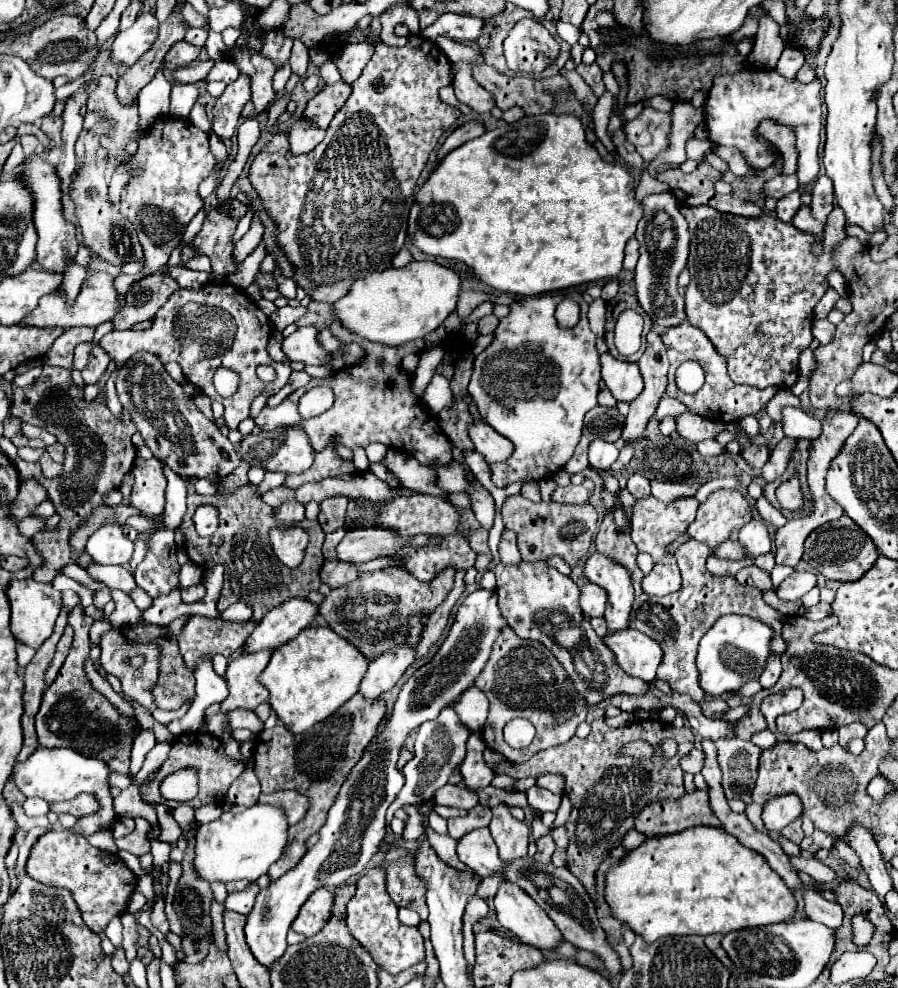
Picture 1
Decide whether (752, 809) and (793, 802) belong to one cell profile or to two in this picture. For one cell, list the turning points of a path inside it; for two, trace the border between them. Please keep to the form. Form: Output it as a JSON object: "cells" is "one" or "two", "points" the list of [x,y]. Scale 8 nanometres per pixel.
{"cells":"two","points":[[763,806],[762,819],[764,820],[764,825],[766,826],[766,829],[769,832]]}

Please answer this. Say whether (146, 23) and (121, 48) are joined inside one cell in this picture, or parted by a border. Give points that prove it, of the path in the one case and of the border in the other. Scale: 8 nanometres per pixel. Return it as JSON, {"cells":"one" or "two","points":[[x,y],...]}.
{"cells":"one","points":[[133,36]]}

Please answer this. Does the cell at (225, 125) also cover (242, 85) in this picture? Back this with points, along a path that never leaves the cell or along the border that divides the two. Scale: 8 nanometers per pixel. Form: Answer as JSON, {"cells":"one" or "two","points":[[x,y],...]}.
{"cells":"one","points":[[235,106]]}

